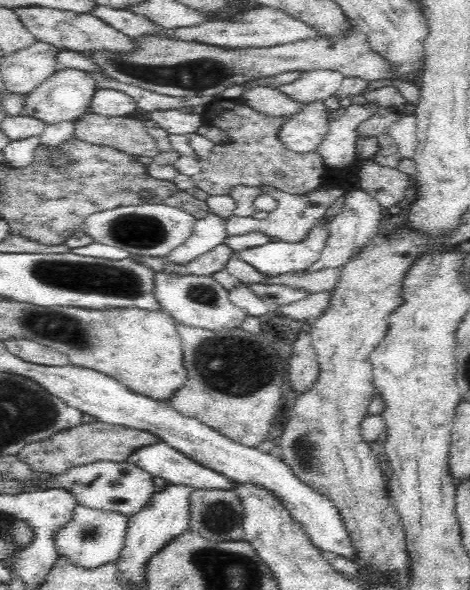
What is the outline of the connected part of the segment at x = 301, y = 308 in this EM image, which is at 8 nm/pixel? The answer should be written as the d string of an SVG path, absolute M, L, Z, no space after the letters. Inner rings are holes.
M333 290L310 293L301 301L295 301L289 305L278 305L276 311L291 317L291 319L297 319L297 321L307 319L308 322L312 322L312 320L323 315L324 311L327 311L331 295L333 295Z

